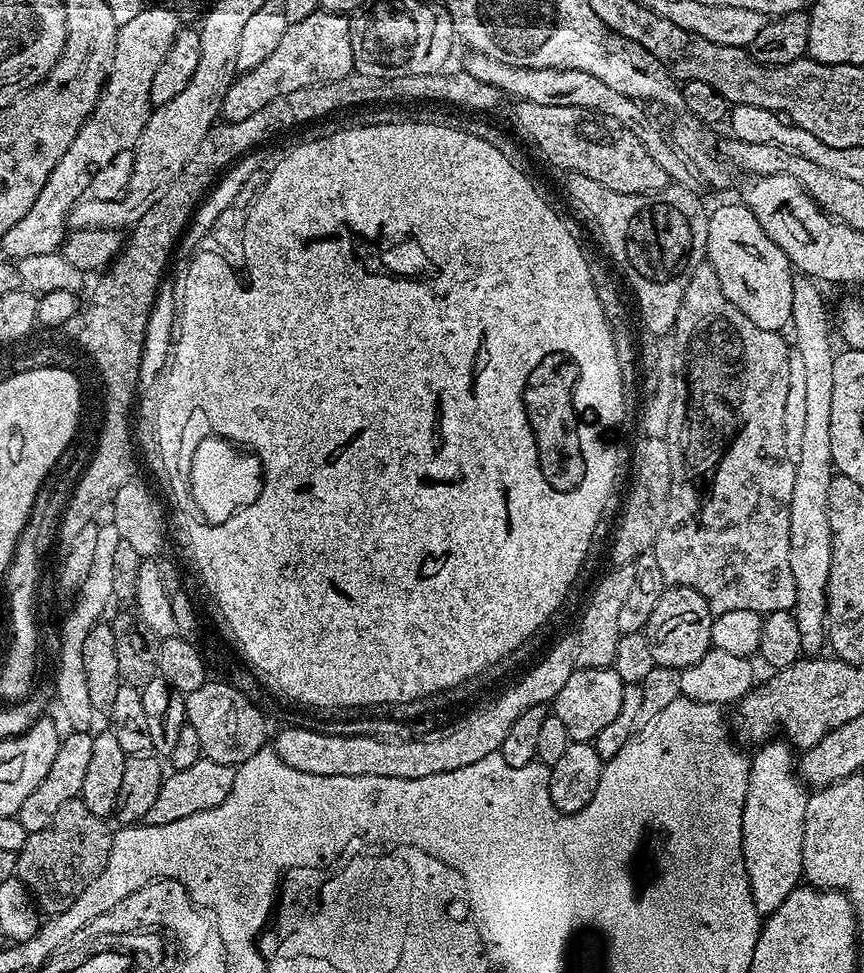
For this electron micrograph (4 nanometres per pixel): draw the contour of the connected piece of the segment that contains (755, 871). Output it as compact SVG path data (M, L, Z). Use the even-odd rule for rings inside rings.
M773 738L757 747L755 752L756 757L753 755L750 760L746 802L742 810L742 852L746 862L746 874L750 878L750 890L754 894L754 906L761 914L767 914L778 910L778 906L786 902L786 898L801 883L804 875L802 830L810 792L798 775L793 749L783 739Z

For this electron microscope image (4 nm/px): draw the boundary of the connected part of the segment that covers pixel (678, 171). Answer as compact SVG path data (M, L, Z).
M469 51L467 55L462 70L470 74L470 78L478 78L478 82L494 86L507 97L516 96L517 101L538 102L538 106L570 106L584 114L597 112L598 115L612 120L608 122L613 125L630 130L630 134L634 134L634 138L638 138L638 142L646 146L650 158L654 158L654 162L658 162L658 166L666 170L671 183L692 188L695 180L698 180L692 165L684 159L684 153L665 133L664 137L659 126L648 117L649 109L639 100L631 100L626 98L626 94L618 94L618 90L610 90L610 86L606 86L606 82L600 81L599 78L594 78L594 74L585 74L582 70L530 70L509 66L495 58L486 58L486 54L481 52Z

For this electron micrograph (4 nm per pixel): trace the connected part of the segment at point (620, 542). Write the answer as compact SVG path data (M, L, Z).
M639 437L640 441L632 448L632 481L628 484L628 497L612 536L613 565L635 564L644 552L651 552L656 545L662 522L666 522L666 510L670 506L670 450L665 438Z

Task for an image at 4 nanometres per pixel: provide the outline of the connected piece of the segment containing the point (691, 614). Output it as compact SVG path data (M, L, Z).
M669 587L658 598L654 614L644 628L644 637L650 642L650 651L658 667L689 668L712 647L712 622L714 613L706 606L706 598L698 590Z

